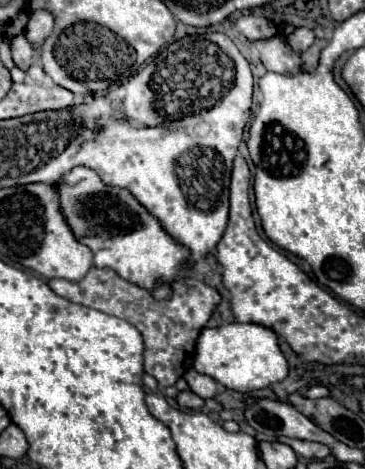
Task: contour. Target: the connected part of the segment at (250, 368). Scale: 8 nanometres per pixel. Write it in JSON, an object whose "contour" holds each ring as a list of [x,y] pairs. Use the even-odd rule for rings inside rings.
{"contour":[[[241,322],[219,328],[203,328],[195,348],[193,368],[235,392],[255,392],[259,388],[269,388],[269,384],[281,382],[287,376],[287,360],[279,350],[277,334],[261,324]]]}

